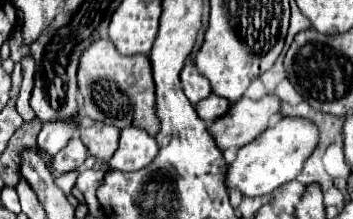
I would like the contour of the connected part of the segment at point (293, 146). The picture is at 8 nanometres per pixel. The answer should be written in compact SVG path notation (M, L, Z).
M280 118L274 126L266 128L256 140L252 140L250 144L242 146L236 152L236 158L226 172L226 188L238 190L250 198L272 194L272 190L276 190L278 186L296 180L316 144L318 144L316 124L304 118Z

